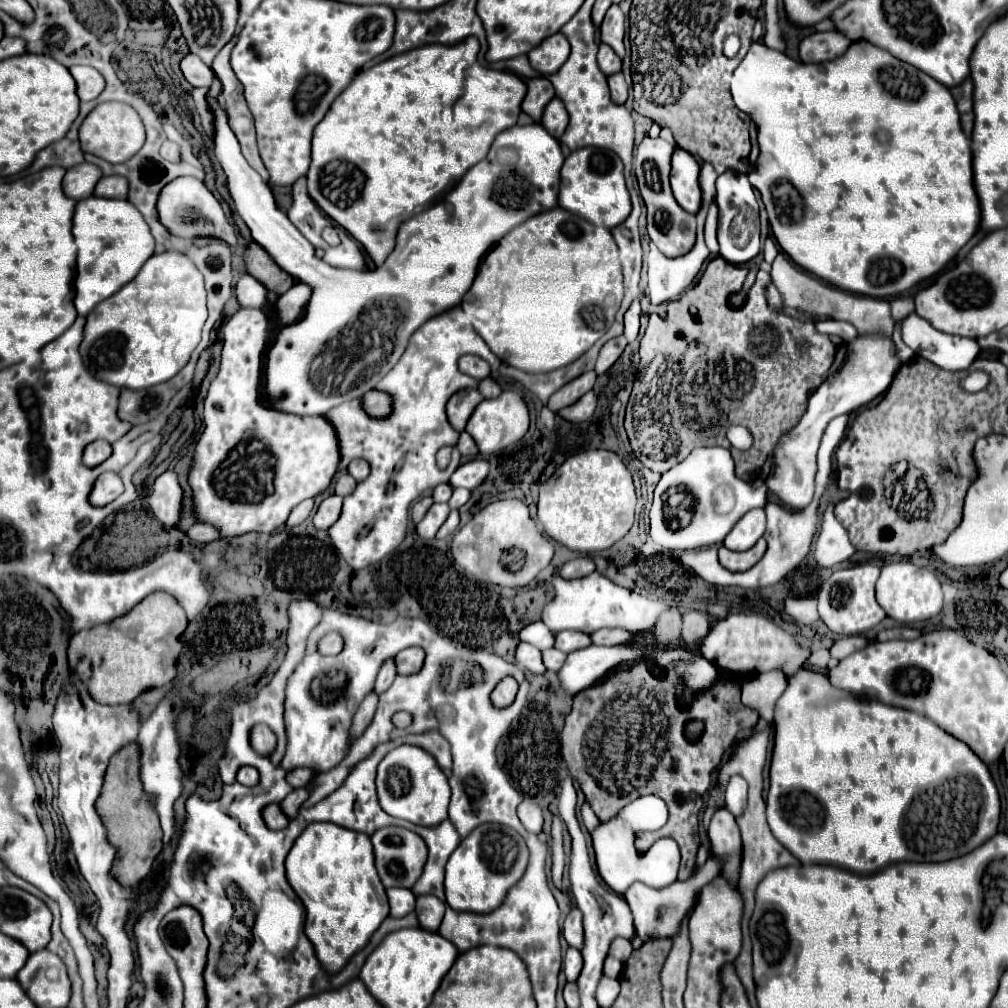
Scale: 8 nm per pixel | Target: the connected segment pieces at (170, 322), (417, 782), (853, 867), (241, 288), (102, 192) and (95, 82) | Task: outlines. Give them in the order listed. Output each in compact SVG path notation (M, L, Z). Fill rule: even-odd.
M166 250L152 254L132 282L88 314L80 354L96 378L142 390L170 380L188 364L206 318L202 274L186 254Z
M398 746L386 754L386 758L378 764L378 798L380 806L386 814L394 818L408 820L418 826L438 826L448 818L448 802L450 802L450 786L444 772L438 768L436 760L418 746Z
M802 668L798 670L798 674L794 674L788 680L786 692L776 702L774 730L776 734L774 734L774 754L772 754L772 764L770 764L770 790L766 798L766 818L774 836L778 836L778 840L782 840L782 844L786 844L786 848L790 848L790 852L794 852L794 856L802 864L828 864L828 866L848 868L854 874L874 874L880 868L892 862L900 862L900 860L944 862L944 860L952 860L952 858L972 852L974 848L990 840L990 836L994 836L998 830L1000 798L998 798L998 790L988 768L964 742L960 742L958 738L950 736L936 724L932 724L926 716L918 716L902 708L884 706L880 702L856 698L854 694L846 690L834 688L828 682L826 674ZM916 790L918 790L918 822L916 822L916 806L914 806Z
M242 276L236 284L236 296L240 306L252 306L252 308L266 308L268 294L266 288L262 288L260 282L254 282L250 276Z
M104 176L104 178L96 184L94 196L124 200L124 198L128 196L128 180L126 180L124 176Z
M70 66L70 74L78 84L78 96L82 102L94 100L106 88L106 80L96 68L90 66Z

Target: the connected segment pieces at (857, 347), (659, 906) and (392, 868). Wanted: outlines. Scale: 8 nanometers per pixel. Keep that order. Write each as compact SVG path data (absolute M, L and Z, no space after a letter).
M858 336L848 344L846 360L838 374L832 374L810 398L808 410L790 432L786 432L774 448L774 472L766 480L770 492L774 492L786 506L794 510L804 510L814 496L814 476L816 476L816 452L820 444L820 436L826 424L840 414L858 410L880 394L884 394L900 368L900 360L896 356L894 342L884 336Z
M710 856L706 860L706 864L702 864L694 876L690 876L690 880L676 880L674 884L670 886L664 886L664 888L656 889L642 884L642 882L636 882L632 884L624 898L632 910L632 916L634 916L634 926L636 926L636 934L642 942L650 940L650 938L674 938L678 932L680 932L680 924L684 920L684 916L694 908L696 904L696 898L700 894L700 890L712 882L716 876L720 876L720 870L722 866L718 864L718 860L714 860L714 856Z
M386 826L386 828L378 828L372 834L372 844L374 844L374 856L376 856L376 868L378 874L382 878L382 884L386 888L392 886L402 886L402 888L412 888L414 882L418 880L418 876L422 876L422 868L426 864L426 856L428 856L428 848L424 844L424 840L400 826Z

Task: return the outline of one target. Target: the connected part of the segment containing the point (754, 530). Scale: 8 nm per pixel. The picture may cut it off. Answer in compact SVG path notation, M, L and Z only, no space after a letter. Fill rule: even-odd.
M762 508L746 512L734 528L728 532L724 538L724 546L728 550L748 550L756 544L756 540L764 534L766 530L766 514Z

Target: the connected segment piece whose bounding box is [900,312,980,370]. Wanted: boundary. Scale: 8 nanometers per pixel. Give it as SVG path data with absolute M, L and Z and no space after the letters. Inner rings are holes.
M916 312L902 320L900 330L906 346L944 370L968 370L980 352L976 340L938 332Z

